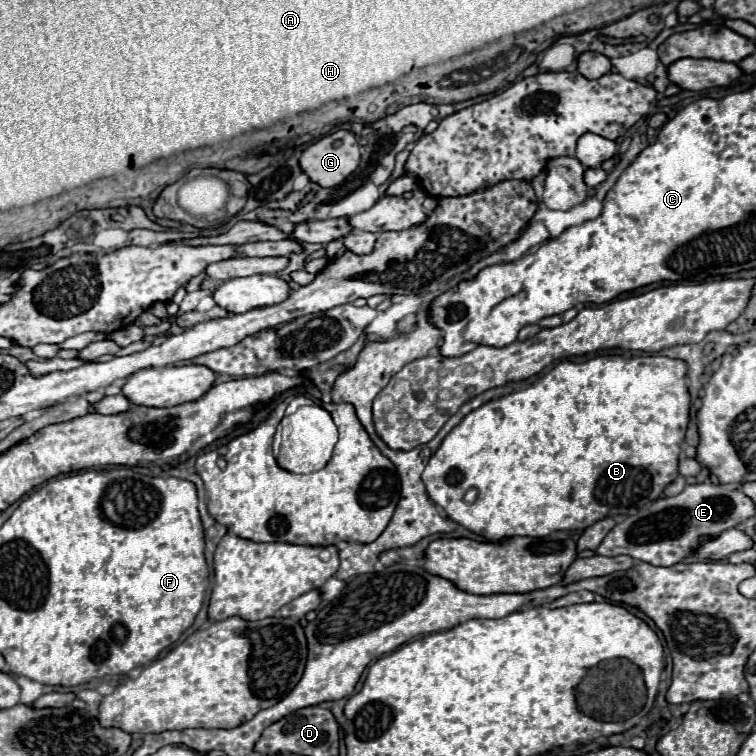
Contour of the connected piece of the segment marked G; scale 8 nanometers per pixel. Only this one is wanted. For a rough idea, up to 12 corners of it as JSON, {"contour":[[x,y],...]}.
{"contour":[[337,129],[301,153],[321,187],[343,183],[359,165],[355,135]]}

